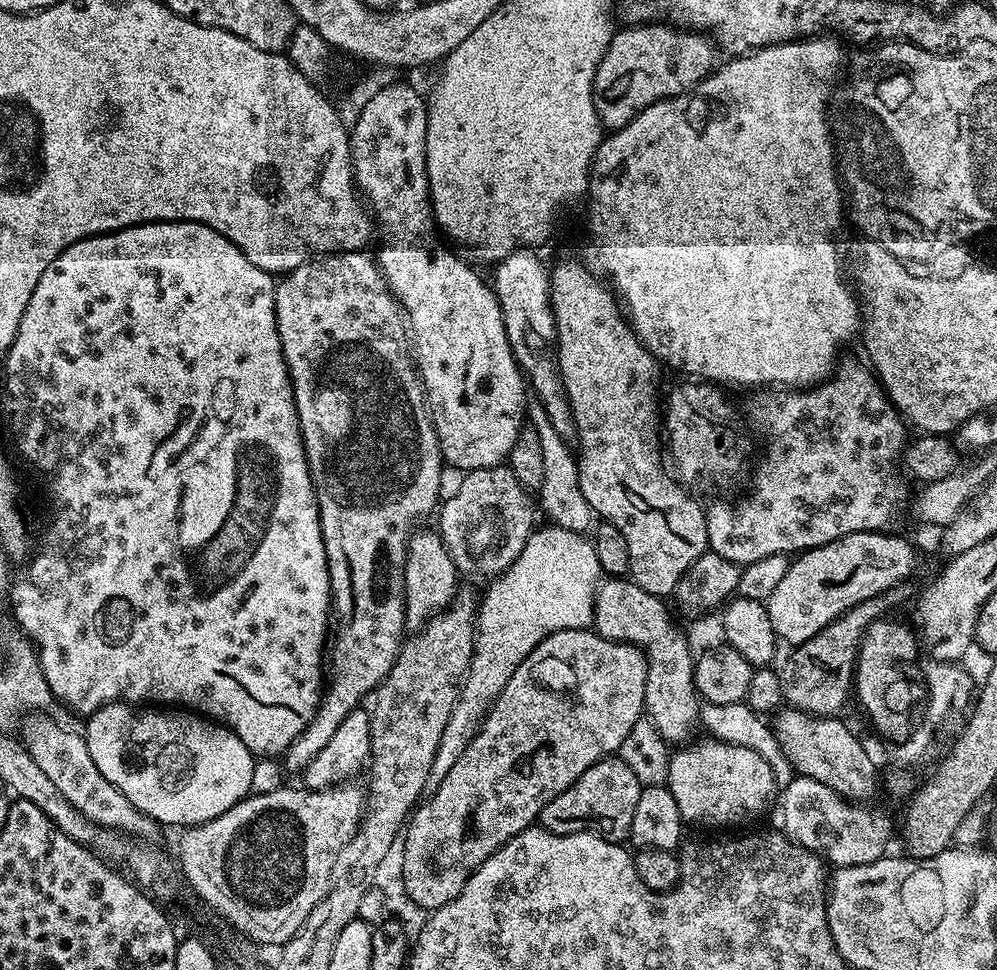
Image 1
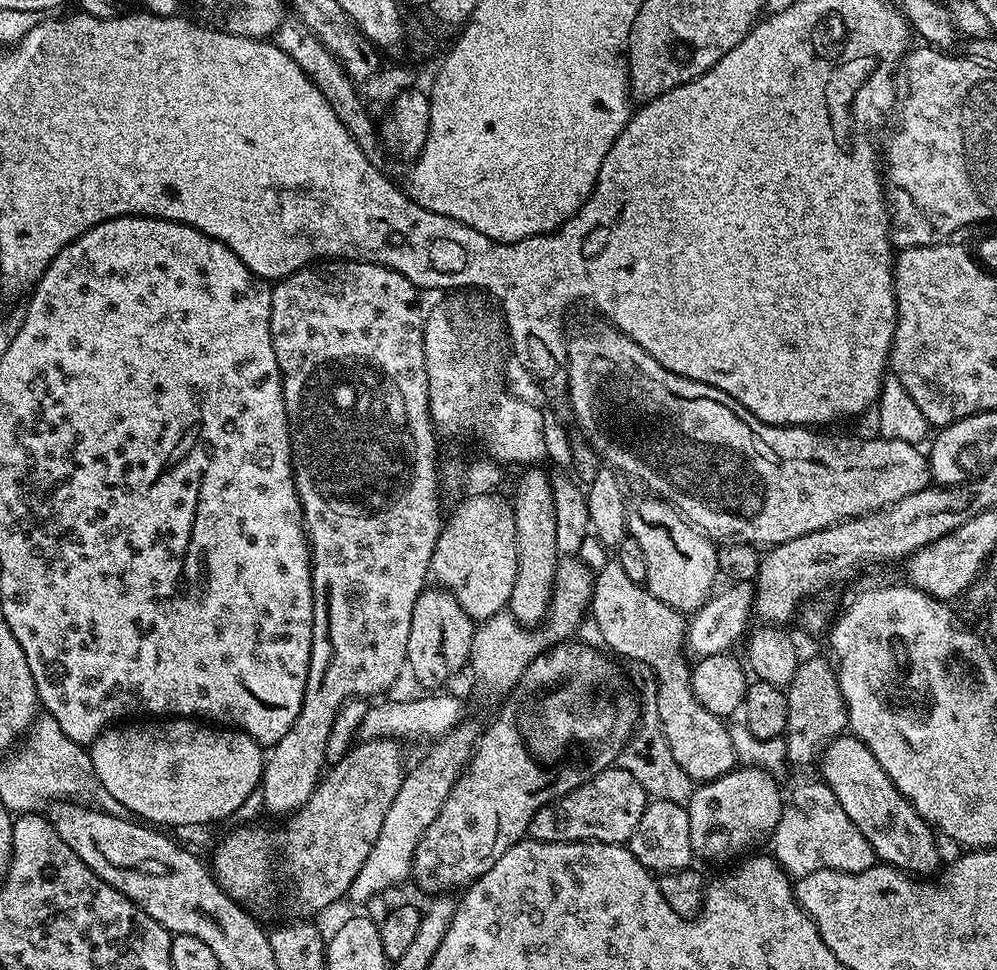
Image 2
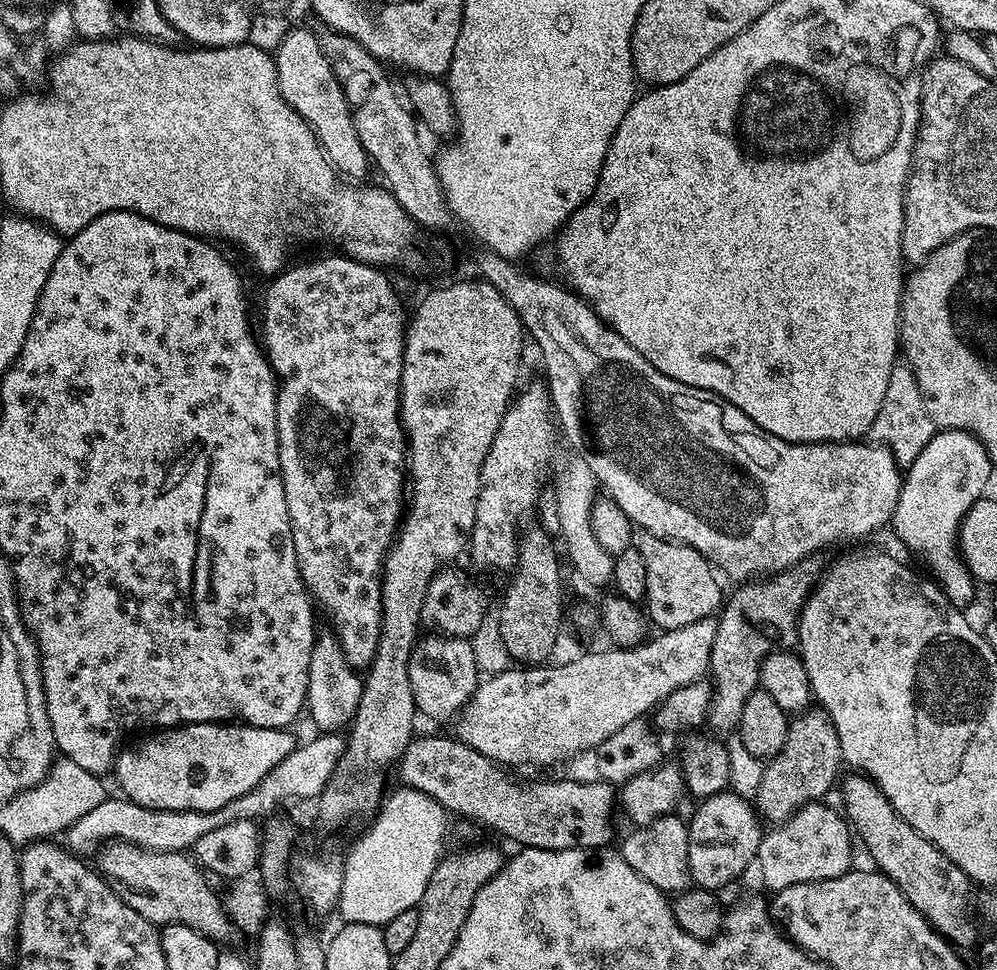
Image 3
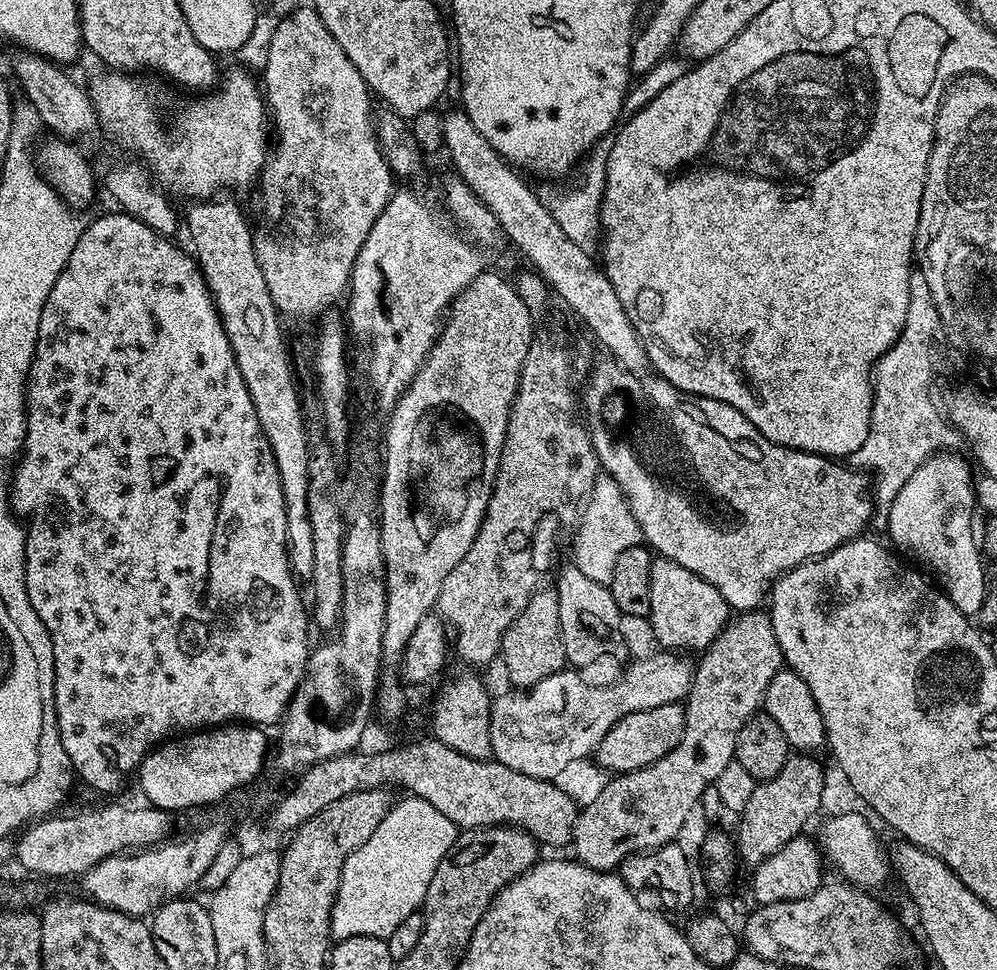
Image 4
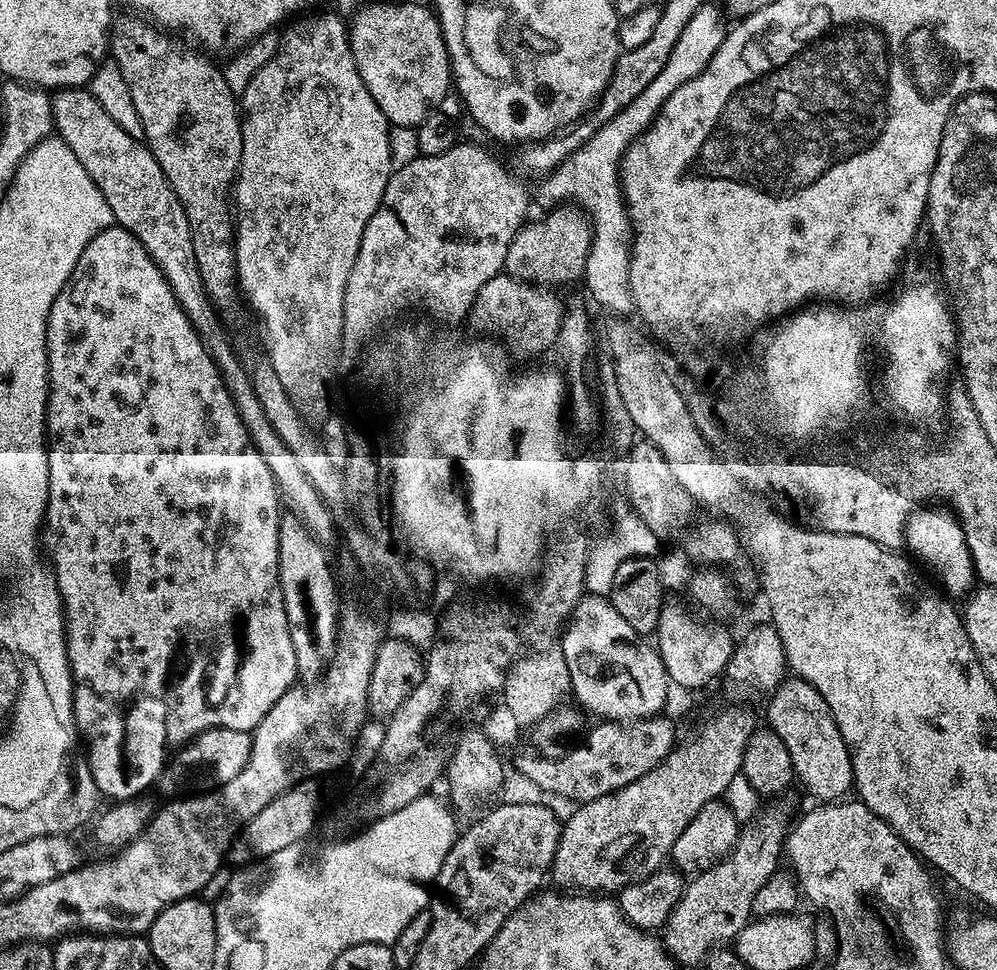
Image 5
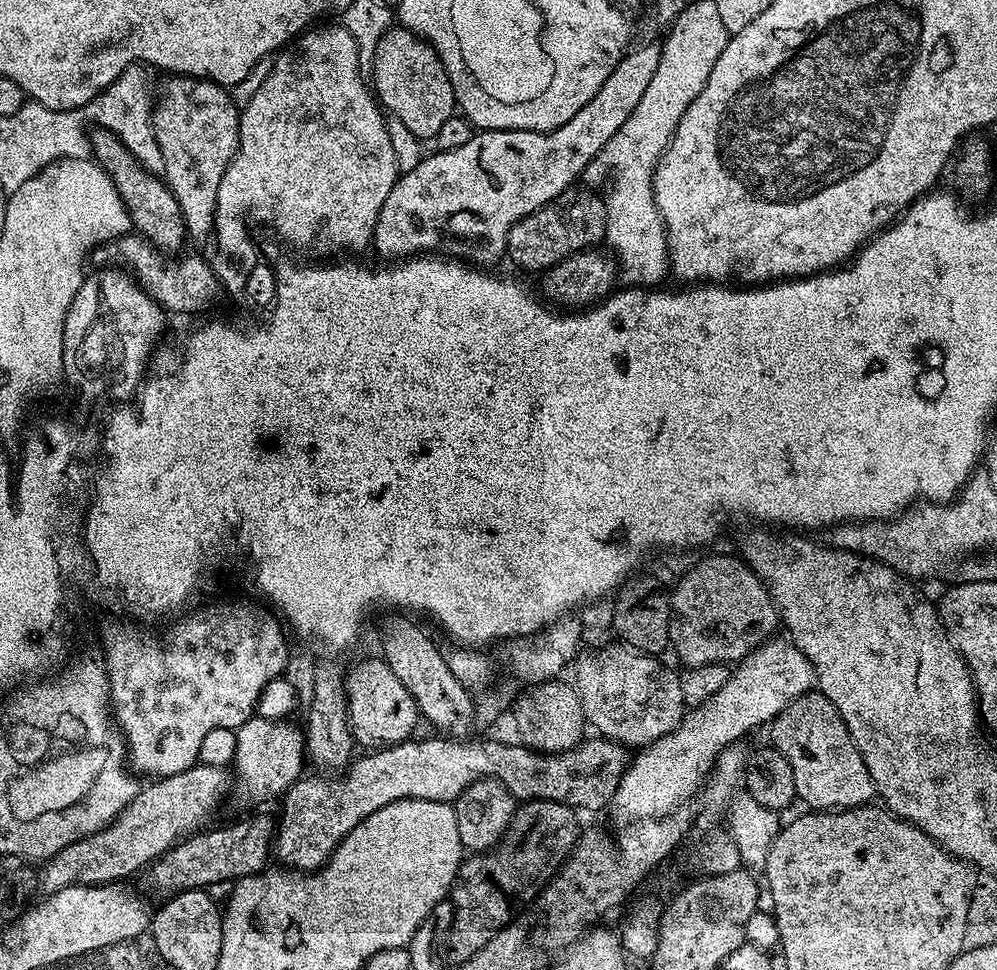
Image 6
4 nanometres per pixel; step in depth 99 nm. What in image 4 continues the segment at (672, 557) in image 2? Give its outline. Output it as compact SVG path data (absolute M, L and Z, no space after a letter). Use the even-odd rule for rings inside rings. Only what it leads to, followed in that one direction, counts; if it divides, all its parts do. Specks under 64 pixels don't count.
M653 559L650 566L650 610L646 620L652 623L652 632L661 649L679 650L684 654L703 653L728 625L729 619L730 609L726 598L722 598L722 594L718 594L710 582L686 570L686 566L678 566L678 562Z

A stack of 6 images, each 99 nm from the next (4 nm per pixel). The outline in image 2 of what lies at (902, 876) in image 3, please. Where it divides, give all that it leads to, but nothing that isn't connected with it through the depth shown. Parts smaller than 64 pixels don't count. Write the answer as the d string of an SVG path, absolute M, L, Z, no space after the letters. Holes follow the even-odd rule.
M841 734L829 742L818 761L819 768L822 780L836 795L846 817L870 842L879 863L916 878L929 877L926 875L934 868L941 867L932 825L917 814L911 802L890 782L886 770L878 766L878 758L857 736Z

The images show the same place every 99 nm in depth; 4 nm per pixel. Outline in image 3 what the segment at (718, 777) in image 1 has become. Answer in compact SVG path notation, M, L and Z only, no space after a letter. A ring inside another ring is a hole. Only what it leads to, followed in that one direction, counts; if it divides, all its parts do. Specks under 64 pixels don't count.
M725 790L701 799L688 825L689 863L693 883L708 891L720 888L740 877L755 861L762 837L761 817L755 807L738 793Z

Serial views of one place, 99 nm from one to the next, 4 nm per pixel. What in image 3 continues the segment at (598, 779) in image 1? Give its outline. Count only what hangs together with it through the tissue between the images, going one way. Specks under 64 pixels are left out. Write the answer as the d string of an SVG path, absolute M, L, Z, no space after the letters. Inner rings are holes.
M417 735L411 742L410 746L406 746L406 750L402 754L402 758L398 761L398 769L400 768L399 783L405 788L413 788L422 794L426 794L430 798L434 798L434 802L438 802L444 807L445 813L451 814L453 817L465 816L468 820L473 820L476 824L481 824L484 828L489 828L492 832L501 832L508 840L513 840L516 846L520 848L537 848L538 850L574 850L575 848L603 848L611 845L612 841L612 811L615 813L618 808L618 792L610 783L602 780L594 782L578 782L561 778L561 780L532 780L529 784L516 784L516 780L511 776L511 771L505 770L500 764L491 760L489 757L483 756L471 746L463 744L455 735L449 736L420 736Z

